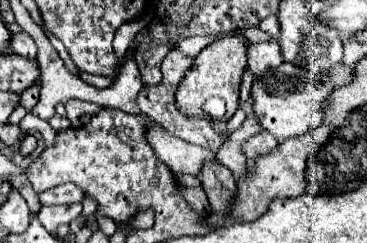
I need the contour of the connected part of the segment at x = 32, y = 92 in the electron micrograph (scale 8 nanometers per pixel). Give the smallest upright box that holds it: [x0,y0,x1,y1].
[20,81,42,109]

